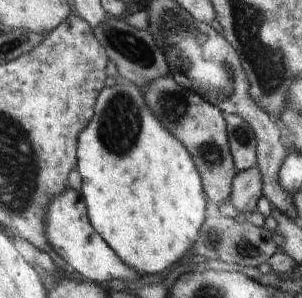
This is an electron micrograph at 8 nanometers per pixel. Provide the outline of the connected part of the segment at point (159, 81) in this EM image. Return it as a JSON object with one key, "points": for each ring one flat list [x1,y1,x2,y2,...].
{"points":[[170,74,153,79,140,89,145,104,149,110,153,110,153,116,161,122,161,126,165,126,165,130,173,134,173,138,177,138,185,150,189,150,189,156,197,166,206,200,219,207,229,203,232,180,238,170,230,151,222,110,201,98,195,91,177,84]]}

